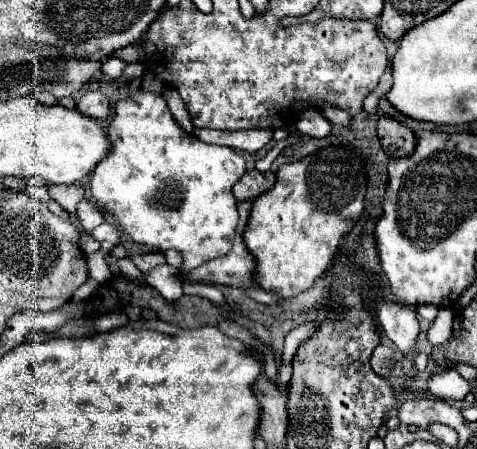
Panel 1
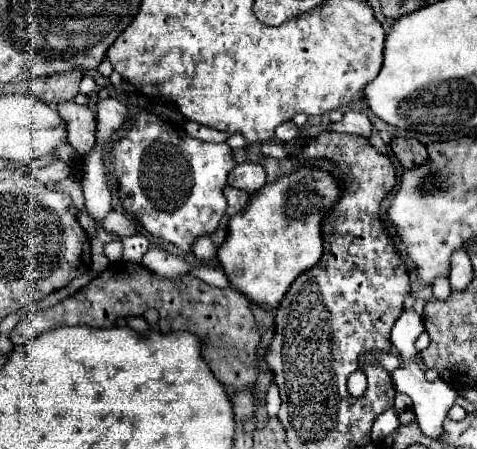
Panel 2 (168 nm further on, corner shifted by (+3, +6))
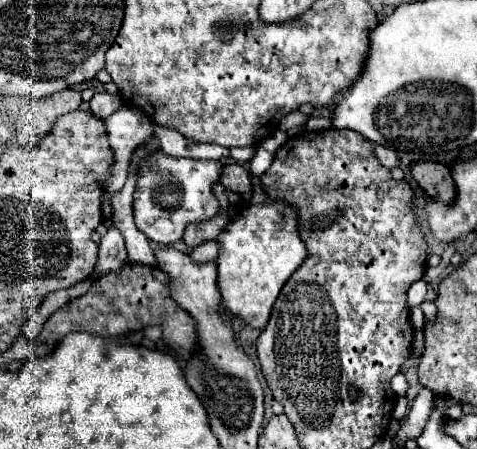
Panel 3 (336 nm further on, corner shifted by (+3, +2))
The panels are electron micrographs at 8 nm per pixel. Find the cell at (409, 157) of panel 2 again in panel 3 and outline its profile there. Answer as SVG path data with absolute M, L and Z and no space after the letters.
M421 161L411 167L411 175L431 199L439 203L455 201L457 191L455 191L455 181L451 177L449 167L435 163L435 161L429 161L429 163Z

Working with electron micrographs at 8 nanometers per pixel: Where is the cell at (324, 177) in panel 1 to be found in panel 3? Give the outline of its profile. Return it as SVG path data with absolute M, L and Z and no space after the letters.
M283 201L249 205L235 217L235 221L225 225L217 239L217 281L225 311L239 317L245 325L263 329L283 283L307 257L307 249L299 239L295 209Z

